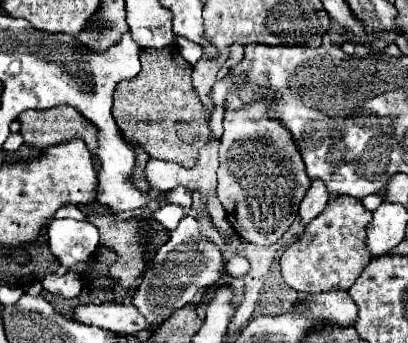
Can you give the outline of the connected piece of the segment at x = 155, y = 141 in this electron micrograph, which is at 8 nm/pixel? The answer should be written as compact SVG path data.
M177 46L163 50L141 50L141 72L133 80L123 80L115 88L113 118L127 140L139 142L151 158L169 160L183 168L195 164L199 146L209 138L203 104L191 82L191 64L183 60Z

